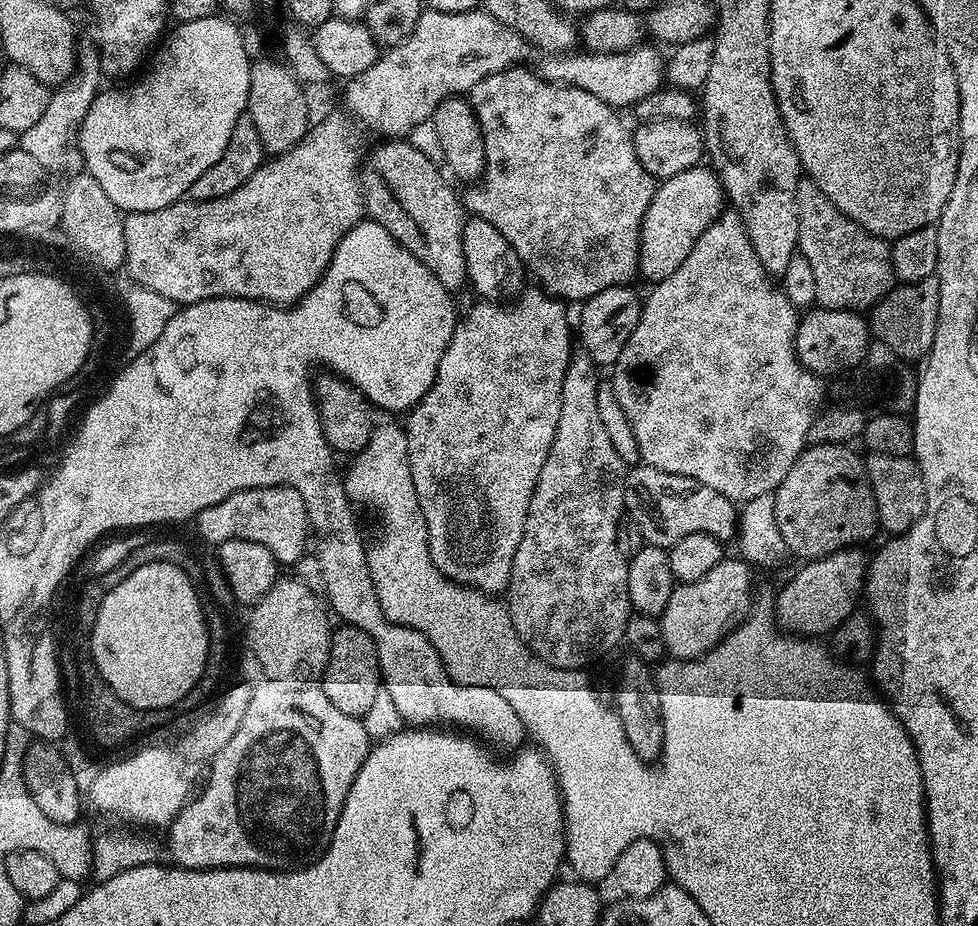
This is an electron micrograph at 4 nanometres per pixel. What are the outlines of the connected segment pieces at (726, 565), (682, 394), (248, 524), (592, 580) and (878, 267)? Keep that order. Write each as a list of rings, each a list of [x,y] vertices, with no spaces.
[[[725,558],[718,562],[718,566],[712,567],[707,574],[702,574],[698,582],[677,583],[670,594],[670,602],[666,602],[666,610],[658,618],[665,653],[673,660],[696,660],[699,656],[705,656],[714,645],[722,642],[722,638],[726,638],[742,621],[748,619],[754,608],[752,575],[754,575],[753,569],[743,560]]]
[[[734,210],[721,212],[719,218],[694,242],[694,250],[686,254],[686,262],[670,274],[670,278],[659,281],[656,288],[643,301],[638,326],[634,326],[634,334],[622,346],[622,354],[618,354],[611,369],[610,383],[618,398],[622,410],[626,410],[626,418],[630,418],[630,426],[634,426],[634,438],[638,438],[640,459],[645,464],[658,470],[666,470],[666,474],[682,474],[686,478],[694,478],[694,482],[702,482],[702,486],[710,486],[710,490],[718,490],[726,498],[734,502],[743,502],[750,498],[758,498],[758,494],[775,493],[777,486],[790,474],[790,466],[804,452],[808,444],[810,426],[821,411],[820,399],[824,396],[824,388],[820,385],[821,377],[808,372],[796,358],[796,325],[798,310],[786,298],[786,294],[774,283],[773,277],[762,270],[762,262],[758,262],[758,254],[754,254],[754,246],[750,246],[750,238],[744,229],[740,215]]]
[[[275,484],[269,488],[247,488],[226,497],[214,506],[194,517],[194,525],[200,536],[211,546],[218,546],[227,540],[242,538],[248,542],[258,542],[274,554],[277,565],[295,566],[306,555],[304,547],[310,540],[310,525],[306,502],[296,488],[287,488],[284,484]]]
[[[582,350],[577,351],[573,355],[572,360],[568,364],[566,370],[566,378],[562,380],[562,410],[558,414],[558,430],[554,434],[554,442],[550,446],[550,454],[546,454],[546,466],[542,466],[542,474],[538,478],[538,486],[534,486],[534,494],[530,498],[530,510],[526,514],[526,526],[522,530],[522,542],[518,542],[518,550],[514,554],[514,566],[510,570],[510,582],[506,589],[506,603],[508,605],[508,613],[512,619],[512,625],[516,627],[516,633],[520,635],[521,640],[528,645],[528,649],[533,652],[542,662],[546,662],[555,668],[574,668],[577,670],[587,669],[591,660],[596,660],[599,656],[604,656],[617,643],[623,641],[624,631],[626,630],[626,622],[630,615],[630,605],[628,602],[628,560],[622,554],[618,554],[618,542],[616,535],[618,534],[618,522],[625,515],[624,511],[624,477],[626,475],[626,465],[622,462],[622,458],[618,458],[618,453],[614,450],[614,445],[610,442],[610,437],[606,435],[606,429],[602,427],[602,421],[598,414],[598,386],[602,383],[601,377],[596,377],[598,372],[597,365],[592,363],[592,359]]]
[[[801,179],[796,187],[798,210],[798,251],[810,262],[814,283],[818,285],[816,304],[821,308],[868,310],[894,287],[892,250],[889,241],[867,232],[854,222],[810,179]]]

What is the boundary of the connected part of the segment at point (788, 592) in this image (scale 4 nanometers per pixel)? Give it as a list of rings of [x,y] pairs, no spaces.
[[[859,547],[843,548],[832,556],[821,560],[809,560],[797,576],[792,576],[784,584],[784,589],[776,596],[774,619],[785,633],[805,638],[827,637],[836,631],[850,614],[857,611],[861,603],[866,575],[866,556]]]

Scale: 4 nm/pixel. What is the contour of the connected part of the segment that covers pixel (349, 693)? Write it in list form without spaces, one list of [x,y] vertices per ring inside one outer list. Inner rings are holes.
[[[341,623],[340,629],[331,633],[328,641],[328,661],[324,667],[322,687],[326,698],[342,710],[342,714],[364,717],[374,698],[382,689],[380,663],[376,643],[366,634],[366,630],[358,630],[353,624]]]

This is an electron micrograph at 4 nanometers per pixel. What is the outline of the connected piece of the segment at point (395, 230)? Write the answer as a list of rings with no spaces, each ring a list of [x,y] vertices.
[[[388,138],[377,144],[380,145],[373,152],[371,149],[365,155],[360,170],[367,219],[385,228],[401,246],[410,250],[445,289],[456,292],[465,287],[468,276],[462,230],[466,210],[444,178],[441,165],[430,162],[408,138]]]

